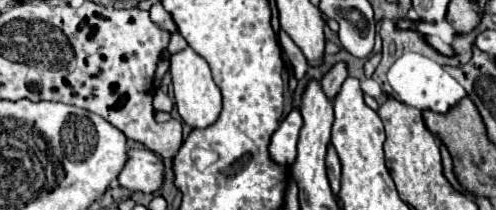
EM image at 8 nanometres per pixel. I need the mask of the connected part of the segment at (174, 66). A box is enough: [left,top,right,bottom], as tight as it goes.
[171,47,223,129]

